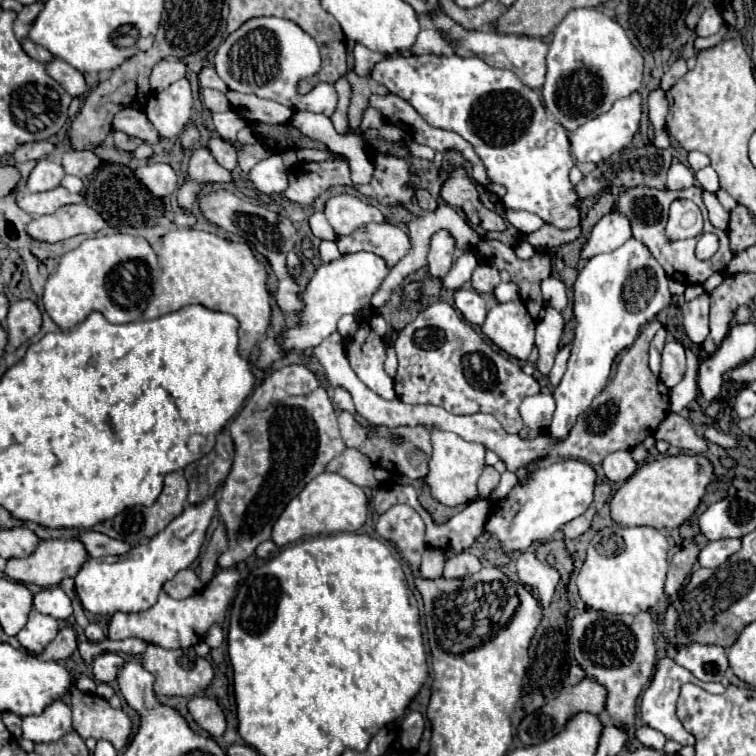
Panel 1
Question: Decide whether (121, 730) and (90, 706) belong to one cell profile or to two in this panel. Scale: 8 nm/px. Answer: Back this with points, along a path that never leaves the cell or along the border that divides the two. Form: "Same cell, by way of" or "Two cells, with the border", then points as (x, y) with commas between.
Same cell, by way of (105, 721)

